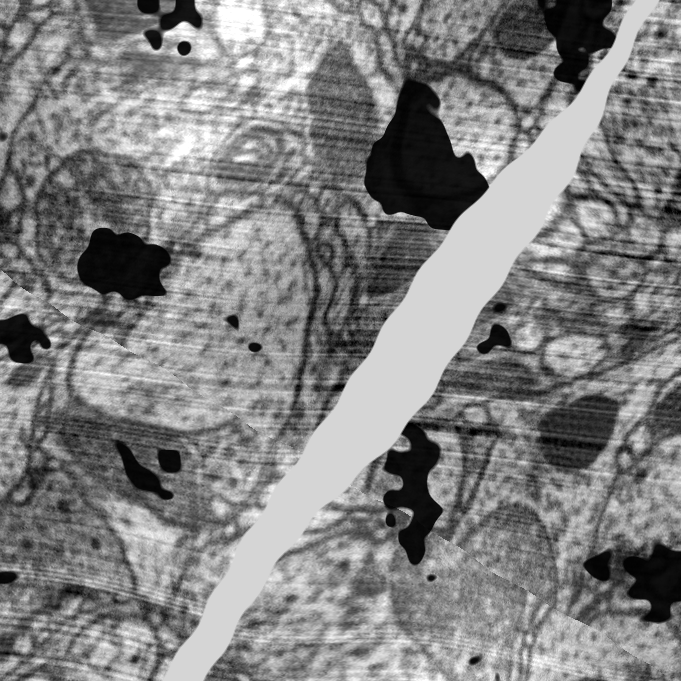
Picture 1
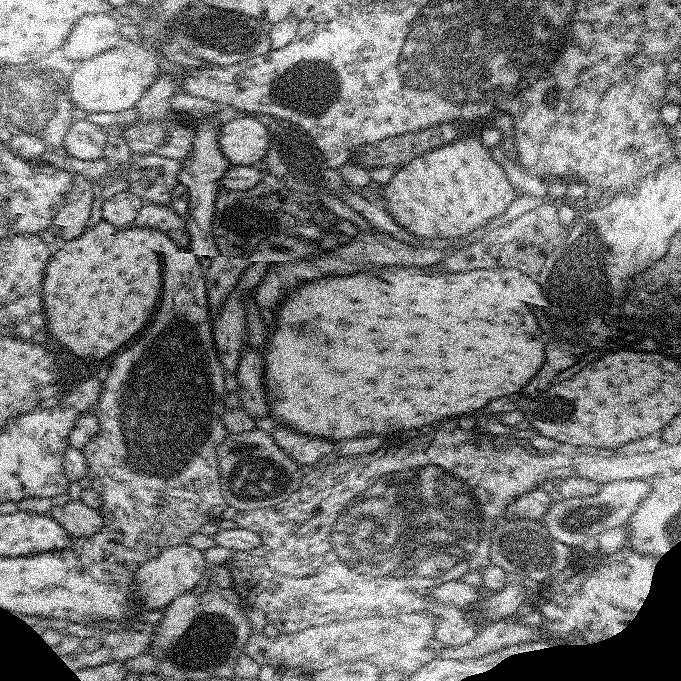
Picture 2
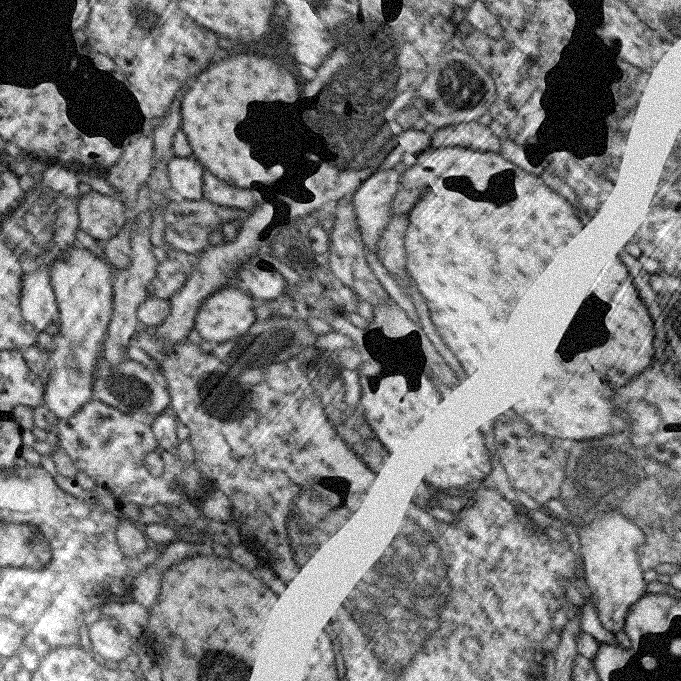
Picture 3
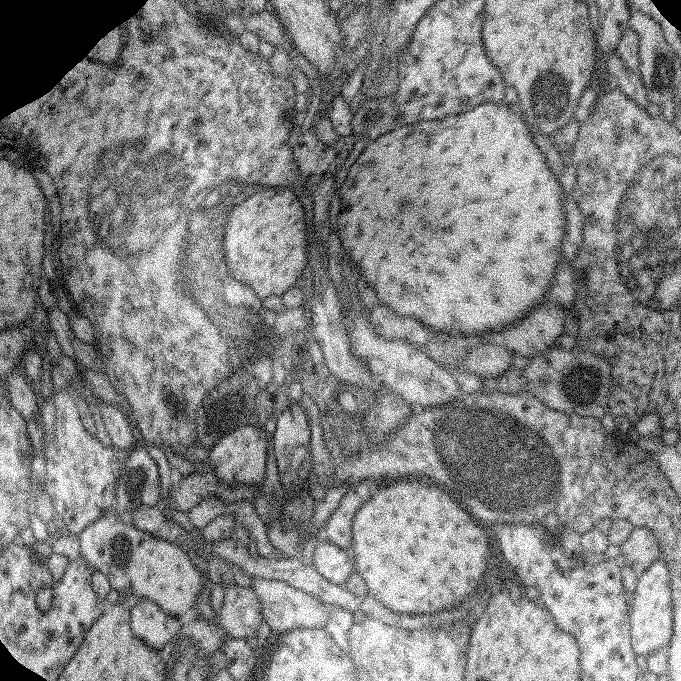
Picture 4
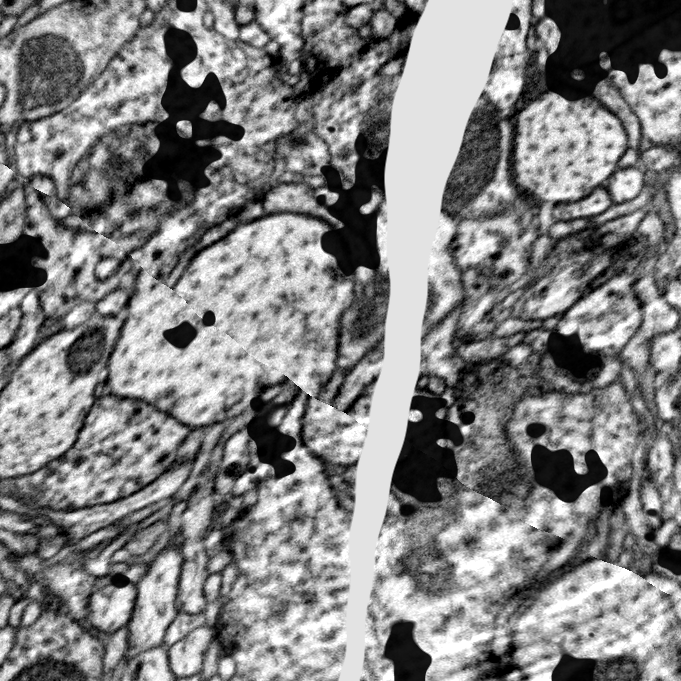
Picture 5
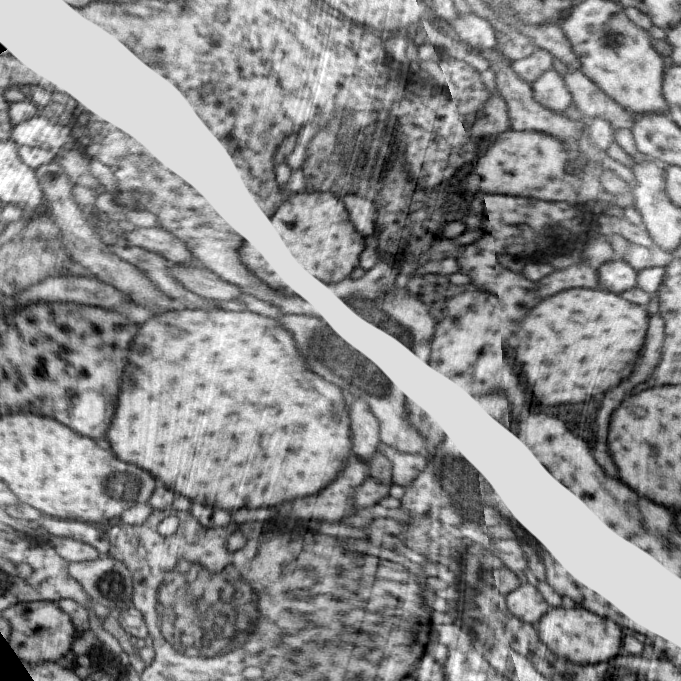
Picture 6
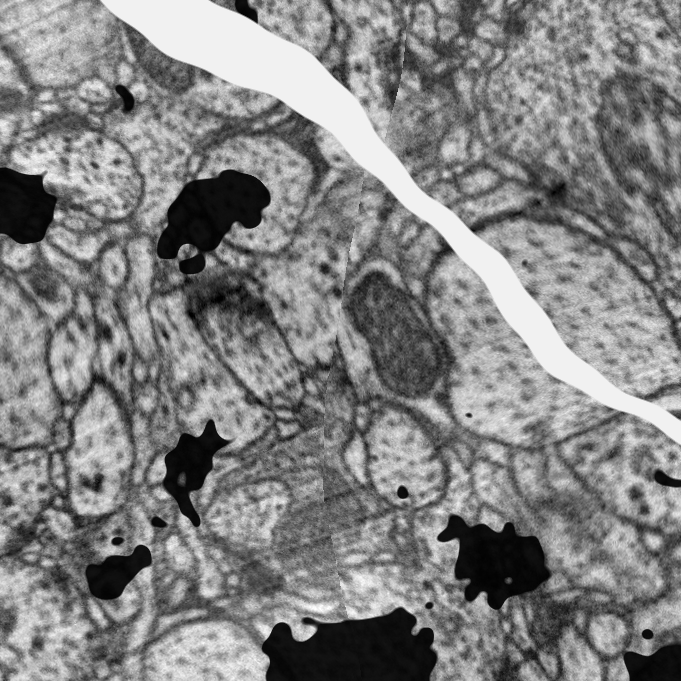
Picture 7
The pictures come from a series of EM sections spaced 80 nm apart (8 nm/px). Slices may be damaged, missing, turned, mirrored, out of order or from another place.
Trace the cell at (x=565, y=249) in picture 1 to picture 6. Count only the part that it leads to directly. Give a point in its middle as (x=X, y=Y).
(x=578, y=275)

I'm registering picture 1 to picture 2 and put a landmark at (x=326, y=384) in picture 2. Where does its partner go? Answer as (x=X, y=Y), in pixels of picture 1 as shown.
(x=249, y=263)

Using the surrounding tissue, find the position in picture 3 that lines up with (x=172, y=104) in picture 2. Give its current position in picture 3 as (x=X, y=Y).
(x=140, y=300)

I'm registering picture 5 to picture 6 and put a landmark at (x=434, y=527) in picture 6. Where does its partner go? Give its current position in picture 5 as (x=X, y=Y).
(x=347, y=140)

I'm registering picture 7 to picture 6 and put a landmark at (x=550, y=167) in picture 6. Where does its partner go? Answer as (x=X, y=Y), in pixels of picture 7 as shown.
(x=206, y=391)

